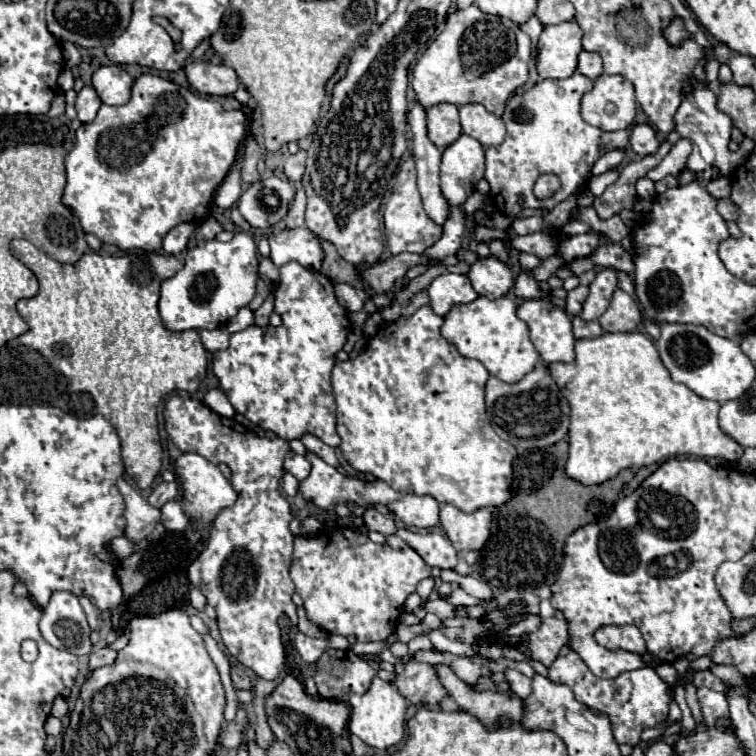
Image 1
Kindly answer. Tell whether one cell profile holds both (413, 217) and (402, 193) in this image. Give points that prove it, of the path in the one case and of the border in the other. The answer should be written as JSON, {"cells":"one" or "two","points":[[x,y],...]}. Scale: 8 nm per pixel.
{"cells":"one","points":[[408,204]]}

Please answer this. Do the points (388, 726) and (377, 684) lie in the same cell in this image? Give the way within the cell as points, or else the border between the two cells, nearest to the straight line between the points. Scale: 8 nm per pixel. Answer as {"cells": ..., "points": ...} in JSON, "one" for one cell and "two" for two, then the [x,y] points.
{"cells":"one","points":[[383,711]]}

